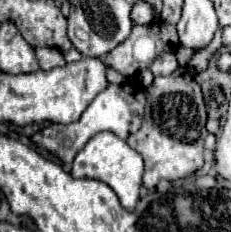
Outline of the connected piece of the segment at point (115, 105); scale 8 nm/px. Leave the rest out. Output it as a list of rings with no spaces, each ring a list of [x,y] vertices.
[[[110,84],[104,92],[100,92],[88,104],[88,108],[82,112],[80,120],[76,120],[72,124],[50,124],[50,126],[42,128],[40,132],[36,132],[32,136],[32,140],[38,146],[46,148],[50,154],[58,156],[62,160],[62,164],[72,164],[74,156],[84,148],[84,144],[102,130],[110,130],[116,136],[120,136],[122,140],[126,140],[132,132],[136,132],[142,126],[144,110],[146,110],[146,96],[144,96],[144,90],[140,86]]]

